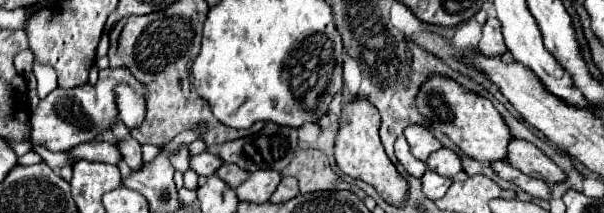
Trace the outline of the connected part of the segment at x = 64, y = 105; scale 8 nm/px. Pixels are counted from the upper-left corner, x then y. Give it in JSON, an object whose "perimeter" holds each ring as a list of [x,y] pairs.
{"perimeter":[[[125,67],[101,69],[97,85],[85,83],[85,85],[79,85],[73,89],[57,87],[45,99],[41,99],[39,105],[31,111],[31,125],[33,125],[31,141],[57,153],[57,151],[75,149],[79,143],[93,141],[97,135],[111,131],[111,127],[115,125],[115,121],[119,117],[115,87],[119,87],[123,83],[129,85],[139,97],[145,97],[145,93],[147,93],[145,85],[141,81],[137,81],[131,75],[131,71]]]}

